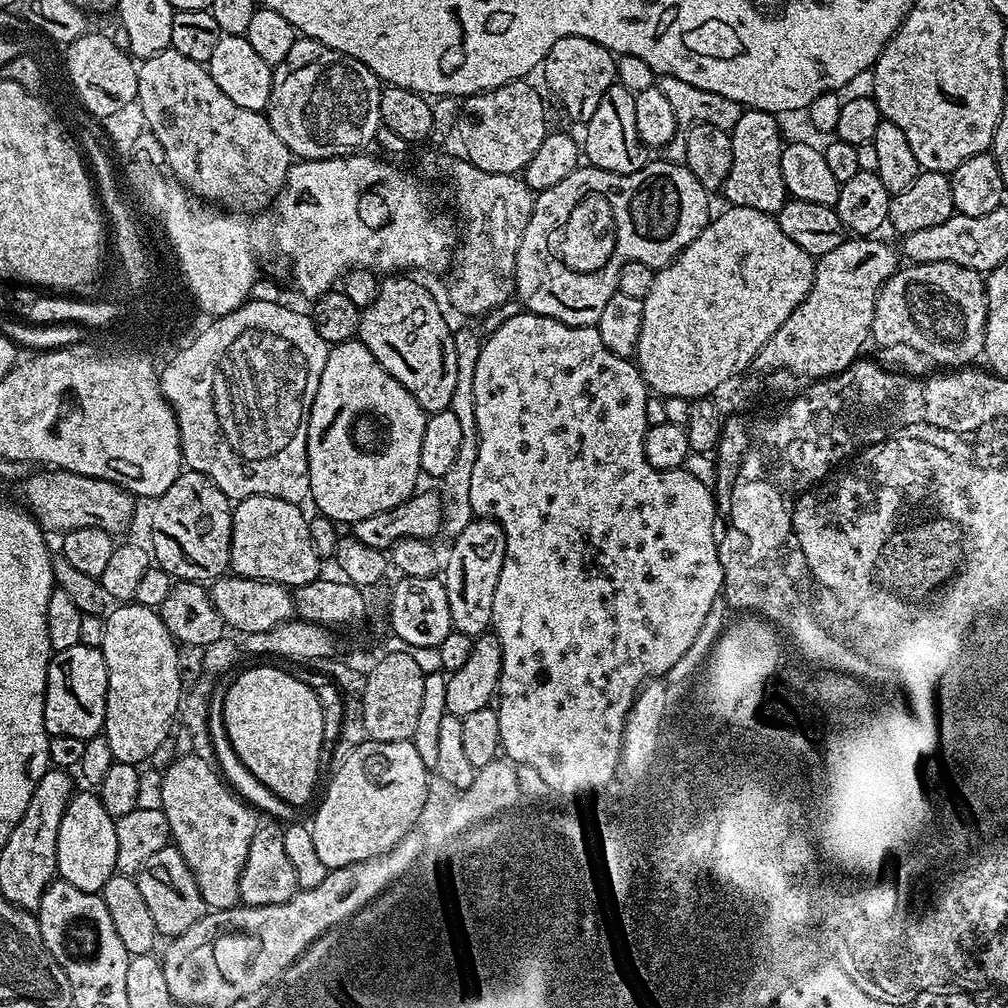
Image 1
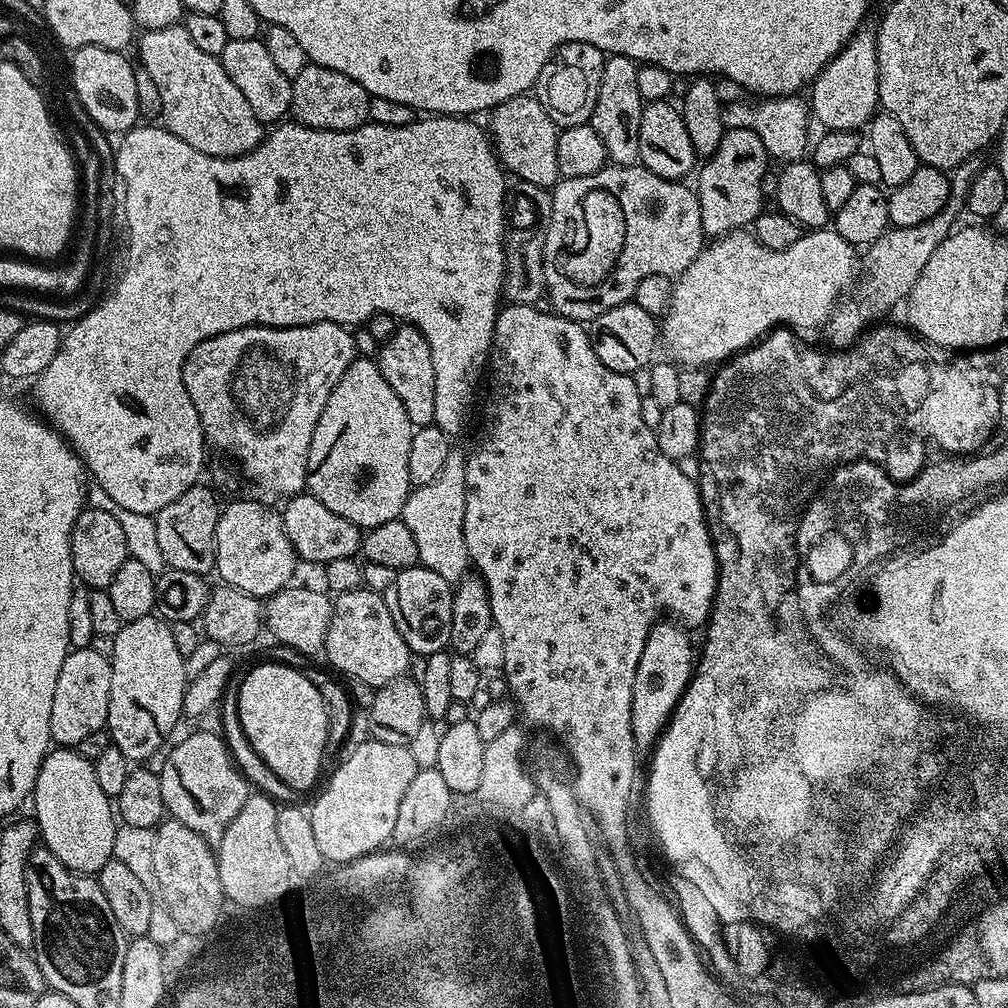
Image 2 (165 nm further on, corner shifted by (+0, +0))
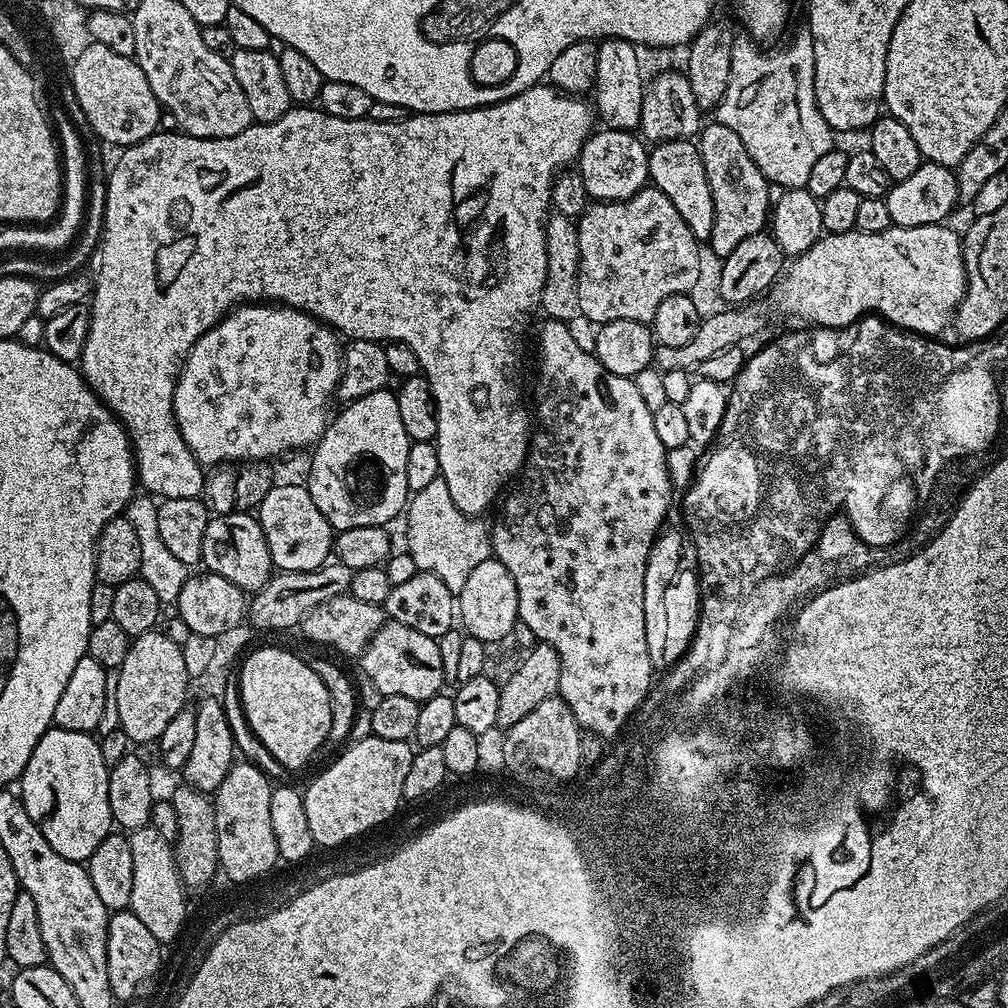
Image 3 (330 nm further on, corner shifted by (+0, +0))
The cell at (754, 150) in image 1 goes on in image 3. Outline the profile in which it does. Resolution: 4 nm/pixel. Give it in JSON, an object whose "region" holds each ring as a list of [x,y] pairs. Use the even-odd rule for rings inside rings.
{"region":[[[715,122],[705,123],[698,133],[698,147],[702,166],[706,166],[706,182],[710,182],[710,194],[714,198],[714,230],[710,247],[717,258],[723,258],[735,250],[750,234],[765,231],[770,220],[767,200],[768,179],[754,166],[754,158],[746,154],[742,138]]]}

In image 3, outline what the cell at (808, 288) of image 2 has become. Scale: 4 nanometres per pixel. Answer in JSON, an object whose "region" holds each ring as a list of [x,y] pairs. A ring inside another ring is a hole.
{"region":[[[947,223],[931,224],[930,226],[906,226],[905,228],[890,227],[882,230],[878,234],[866,234],[865,232],[850,231],[842,234],[824,234],[810,250],[806,250],[802,255],[795,257],[785,267],[782,275],[777,279],[774,287],[771,289],[770,296],[780,303],[780,308],[784,312],[789,312],[792,316],[801,316],[804,322],[812,326],[822,328],[844,328],[847,324],[853,324],[865,314],[879,313],[889,324],[901,329],[907,330],[913,334],[923,334],[925,337],[932,338],[944,327],[953,323],[956,315],[956,308],[960,305],[960,300],[964,297],[966,291],[966,277],[964,274],[964,246],[962,243],[961,233],[955,232],[954,229],[948,228]]]}

